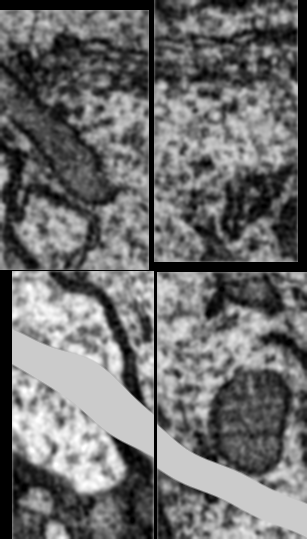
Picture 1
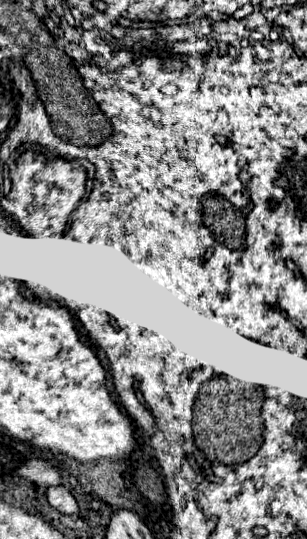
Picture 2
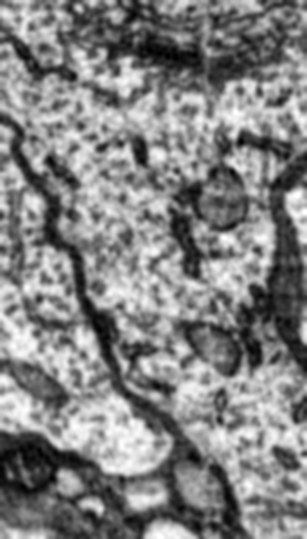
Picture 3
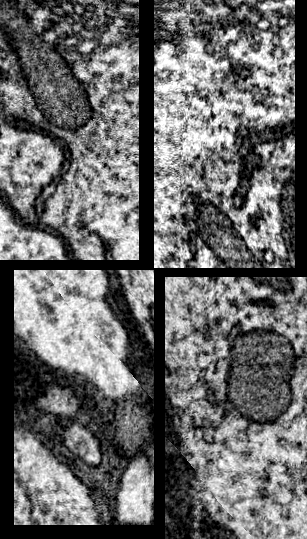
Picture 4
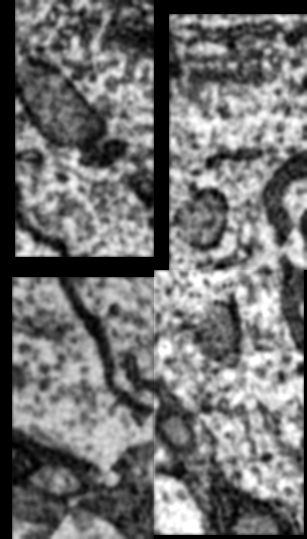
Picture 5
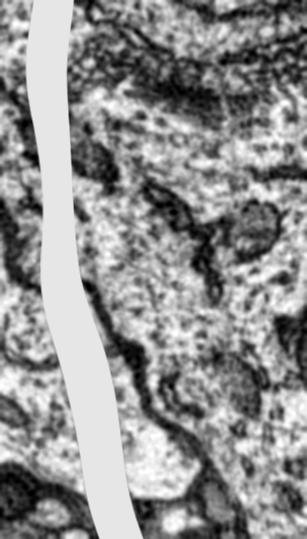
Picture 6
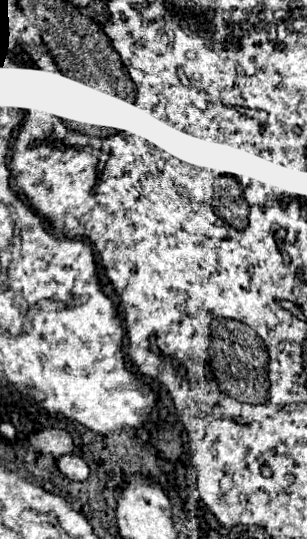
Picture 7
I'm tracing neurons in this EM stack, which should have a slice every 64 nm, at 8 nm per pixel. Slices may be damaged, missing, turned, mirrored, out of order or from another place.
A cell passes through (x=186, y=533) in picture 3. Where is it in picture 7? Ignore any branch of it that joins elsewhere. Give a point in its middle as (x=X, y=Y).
(x=146, y=515)

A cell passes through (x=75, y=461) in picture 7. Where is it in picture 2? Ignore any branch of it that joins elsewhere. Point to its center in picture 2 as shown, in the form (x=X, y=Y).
(x=61, y=500)

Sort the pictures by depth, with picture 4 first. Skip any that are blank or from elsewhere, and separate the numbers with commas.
4, 1, 2, 7, 5, 6, 3

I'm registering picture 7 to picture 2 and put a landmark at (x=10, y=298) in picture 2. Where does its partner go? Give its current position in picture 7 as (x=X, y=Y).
(x=33, y=242)

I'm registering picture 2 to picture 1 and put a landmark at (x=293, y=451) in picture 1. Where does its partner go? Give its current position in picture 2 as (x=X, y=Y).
(x=283, y=441)

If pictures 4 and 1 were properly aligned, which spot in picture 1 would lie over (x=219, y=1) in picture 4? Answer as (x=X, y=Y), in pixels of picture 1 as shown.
(x=213, y=43)

